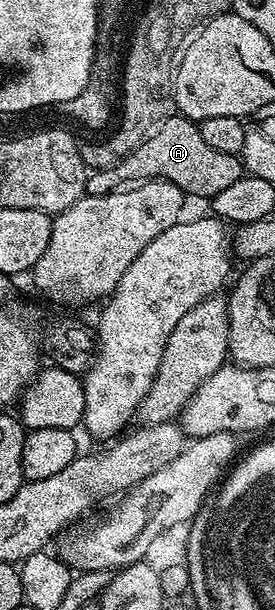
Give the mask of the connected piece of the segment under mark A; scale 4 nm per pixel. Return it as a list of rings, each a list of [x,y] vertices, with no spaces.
[[[174,115],[170,119],[166,119],[166,123],[162,123],[162,127],[158,127],[158,131],[150,134],[134,152],[126,155],[112,168],[89,172],[86,189],[93,197],[105,197],[107,193],[117,192],[129,183],[155,179],[174,183],[189,198],[205,197],[205,199],[211,199],[226,187],[232,186],[240,176],[242,176],[242,161],[239,156],[226,155],[226,151],[214,151],[214,147],[209,147],[202,139],[200,126],[197,122],[190,120],[189,117]]]

